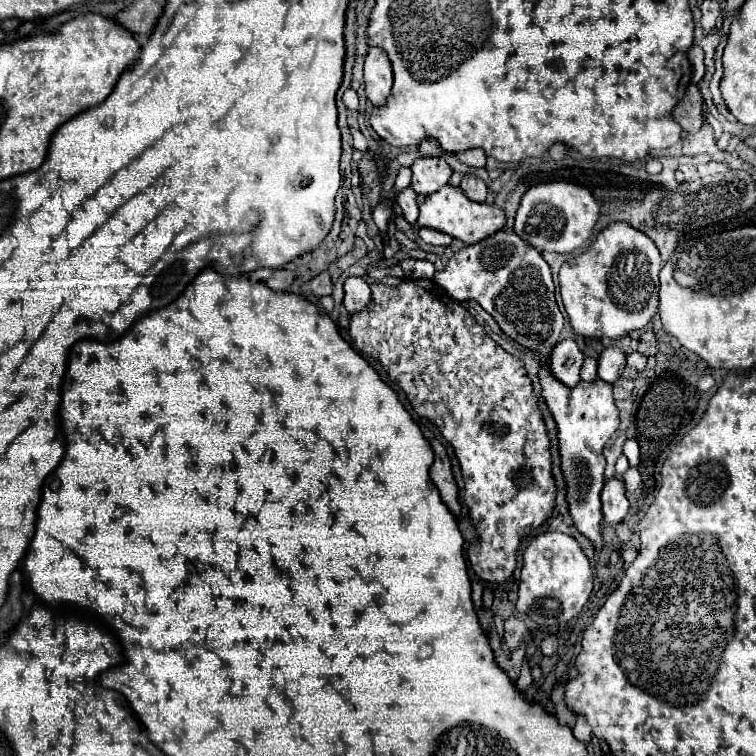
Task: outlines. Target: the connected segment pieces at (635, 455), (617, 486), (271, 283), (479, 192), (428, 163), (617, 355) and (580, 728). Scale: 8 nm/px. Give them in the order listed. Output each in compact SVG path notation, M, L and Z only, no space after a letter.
M627 440L623 446L623 454L627 456L631 468L639 466L639 444L637 444L637 440Z
M611 478L605 482L603 490L601 490L601 510L603 510L603 518L607 524L617 524L627 516L629 510L629 502L625 496L625 488L623 482L617 478Z
M275 270L269 278L267 278L267 286L275 292L287 292L289 286L293 284L295 276L289 270Z
M463 176L461 180L461 186L463 194L469 198L469 200L475 200L475 202L485 202L485 196L487 196L487 186L481 178L475 178L475 176Z
M419 158L413 162L411 170L413 170L411 188L417 194L425 194L425 196L445 186L453 174L453 170L443 158Z
M607 346L597 360L597 376L609 384L613 384L625 368L625 354L617 346Z
M575 714L575 718L577 718L577 722L575 722L575 728L573 728L573 734L583 742L591 742L591 726L589 726L589 722L585 722L583 714Z

